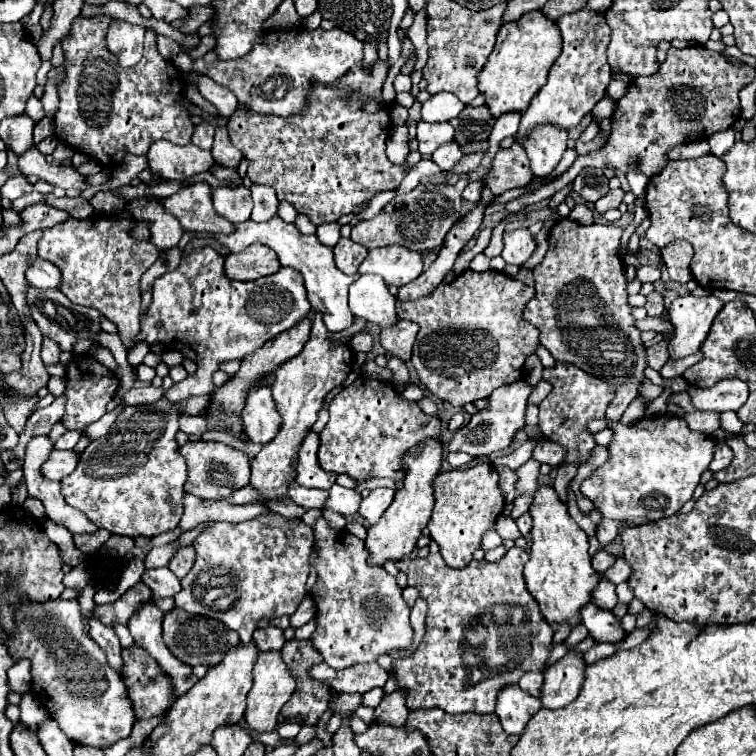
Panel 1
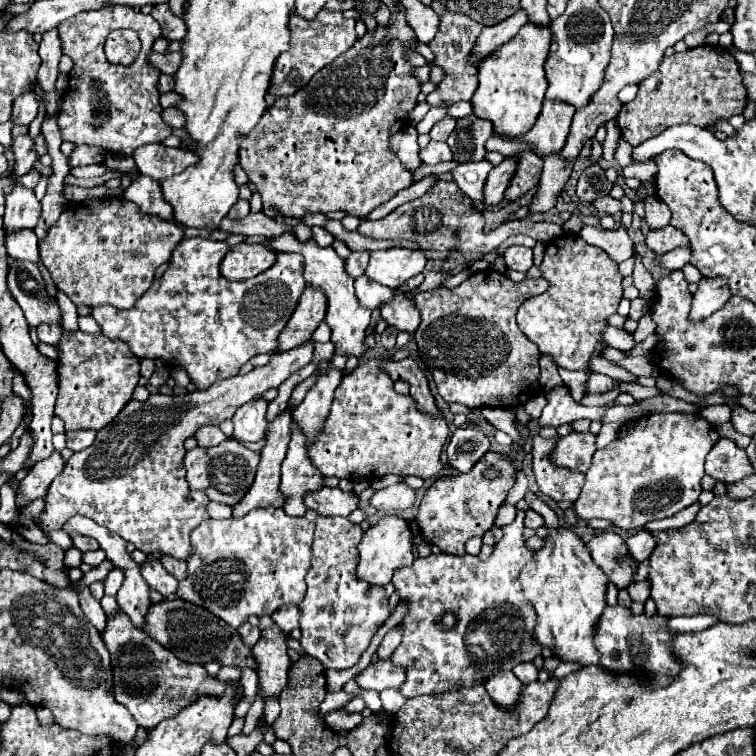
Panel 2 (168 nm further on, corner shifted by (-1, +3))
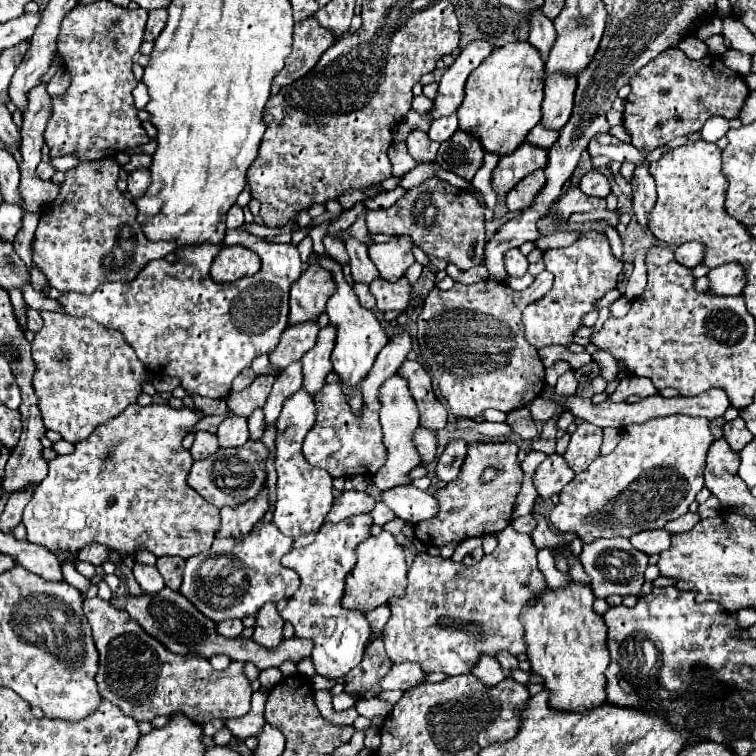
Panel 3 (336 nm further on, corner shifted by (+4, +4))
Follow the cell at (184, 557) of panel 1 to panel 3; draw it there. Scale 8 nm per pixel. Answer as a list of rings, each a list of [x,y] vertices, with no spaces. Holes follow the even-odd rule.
[[[160,556],[156,562],[158,572],[164,576],[164,582],[168,588],[178,590],[182,584],[182,572],[184,572],[184,558],[178,556]]]

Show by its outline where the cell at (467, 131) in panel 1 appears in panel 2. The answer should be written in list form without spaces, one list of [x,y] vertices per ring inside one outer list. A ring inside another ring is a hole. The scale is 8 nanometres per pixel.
[[[467,115],[457,121],[455,131],[449,135],[447,145],[451,147],[453,161],[481,161],[487,153],[485,143],[493,135],[493,125],[475,115]]]

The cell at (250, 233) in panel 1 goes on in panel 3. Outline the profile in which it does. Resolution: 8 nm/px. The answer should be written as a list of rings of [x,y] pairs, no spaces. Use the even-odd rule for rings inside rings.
[[[312,254],[306,264],[320,264],[322,268],[326,268],[334,276],[336,292],[330,296],[330,300],[326,304],[326,314],[330,318],[330,326],[336,328],[336,346],[332,350],[332,366],[334,366],[334,372],[338,372],[340,380],[344,382],[344,392],[352,394],[350,404],[354,406],[354,412],[360,412],[362,398],[360,398],[360,394],[352,392],[352,388],[370,372],[370,368],[374,366],[374,360],[376,360],[378,352],[386,346],[388,336],[380,328],[380,322],[376,320],[376,316],[370,310],[366,310],[366,308],[360,306],[356,294],[352,292],[352,288],[348,286],[346,278],[342,274],[342,266],[336,260],[332,260],[328,256]]]

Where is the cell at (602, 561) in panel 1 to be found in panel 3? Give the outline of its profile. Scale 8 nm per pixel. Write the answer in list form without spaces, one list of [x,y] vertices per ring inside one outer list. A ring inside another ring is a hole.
[[[598,538],[594,542],[584,542],[580,552],[580,562],[584,572],[592,578],[596,598],[608,598],[612,594],[620,596],[640,596],[640,586],[644,584],[644,570],[648,556],[630,546],[628,538]]]

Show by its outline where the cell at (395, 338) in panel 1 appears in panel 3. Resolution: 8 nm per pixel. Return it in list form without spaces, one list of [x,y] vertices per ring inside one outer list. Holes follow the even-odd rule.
[[[378,278],[376,282],[370,284],[370,292],[376,298],[378,310],[398,310],[402,314],[408,310],[410,300],[414,296],[412,284],[406,278],[400,278],[396,282],[386,282]]]

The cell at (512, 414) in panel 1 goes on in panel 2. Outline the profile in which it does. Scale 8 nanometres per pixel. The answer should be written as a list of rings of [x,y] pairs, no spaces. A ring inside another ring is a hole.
[[[459,427],[449,439],[447,463],[459,473],[467,473],[487,451],[489,451],[489,437],[483,433],[483,429]]]

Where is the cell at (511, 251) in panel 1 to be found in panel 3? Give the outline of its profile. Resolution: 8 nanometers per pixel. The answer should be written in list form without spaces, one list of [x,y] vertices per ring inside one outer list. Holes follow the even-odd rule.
[[[520,248],[508,250],[504,260],[506,260],[506,272],[508,272],[508,276],[520,278],[520,276],[526,274],[526,270],[528,270],[528,260],[526,260],[526,256],[520,252]]]

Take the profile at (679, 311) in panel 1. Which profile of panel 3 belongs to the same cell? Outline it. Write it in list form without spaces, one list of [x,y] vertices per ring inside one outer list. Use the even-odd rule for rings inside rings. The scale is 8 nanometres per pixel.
[[[734,264],[718,266],[710,270],[706,278],[710,280],[708,292],[716,296],[738,296],[746,284],[742,266],[734,266]]]

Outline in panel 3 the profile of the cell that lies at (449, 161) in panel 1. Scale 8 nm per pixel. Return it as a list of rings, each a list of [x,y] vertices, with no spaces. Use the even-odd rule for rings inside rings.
[[[422,130],[410,132],[410,136],[406,138],[406,146],[408,146],[410,156],[414,160],[418,160],[418,162],[434,162],[436,160],[438,142],[430,140],[428,134],[422,132]]]

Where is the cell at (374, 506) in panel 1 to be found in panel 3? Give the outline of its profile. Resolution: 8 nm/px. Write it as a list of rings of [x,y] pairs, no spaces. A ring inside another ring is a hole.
[[[396,486],[390,490],[380,492],[380,500],[398,516],[408,520],[410,524],[422,522],[426,518],[432,518],[438,512],[438,502],[434,502],[434,496],[428,492],[422,492],[408,486]]]

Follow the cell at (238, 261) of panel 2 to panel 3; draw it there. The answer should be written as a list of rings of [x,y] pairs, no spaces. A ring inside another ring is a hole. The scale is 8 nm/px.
[[[224,246],[214,258],[210,276],[216,282],[234,282],[244,276],[254,276],[260,270],[260,258],[256,252],[244,246]]]

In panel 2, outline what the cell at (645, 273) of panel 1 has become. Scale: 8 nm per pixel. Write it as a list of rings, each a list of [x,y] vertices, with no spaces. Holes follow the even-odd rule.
[[[679,247],[675,251],[669,251],[661,257],[661,263],[667,267],[667,269],[681,269],[683,265],[687,265],[691,259],[691,249],[689,247]]]

